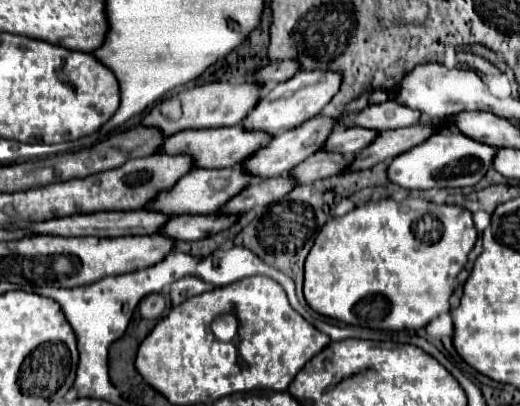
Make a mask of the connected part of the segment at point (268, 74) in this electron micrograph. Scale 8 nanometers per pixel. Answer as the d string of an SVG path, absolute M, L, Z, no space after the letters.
M281 60L281 62L271 62L269 66L261 68L257 72L257 80L265 86L273 86L279 82L289 80L291 76L295 76L295 72L299 70L299 60Z

